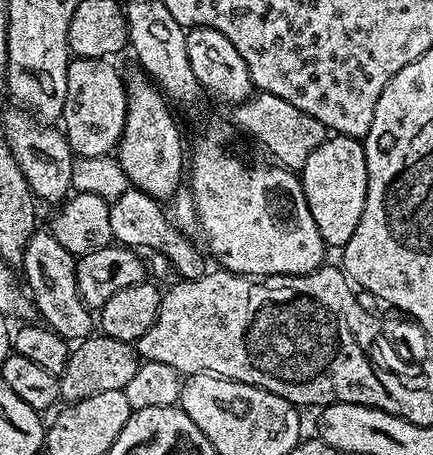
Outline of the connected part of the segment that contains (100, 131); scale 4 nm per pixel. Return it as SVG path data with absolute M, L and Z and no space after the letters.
M76 58L69 63L66 74L66 106L62 131L76 156L98 158L117 151L126 126L128 89L125 77L107 59Z

